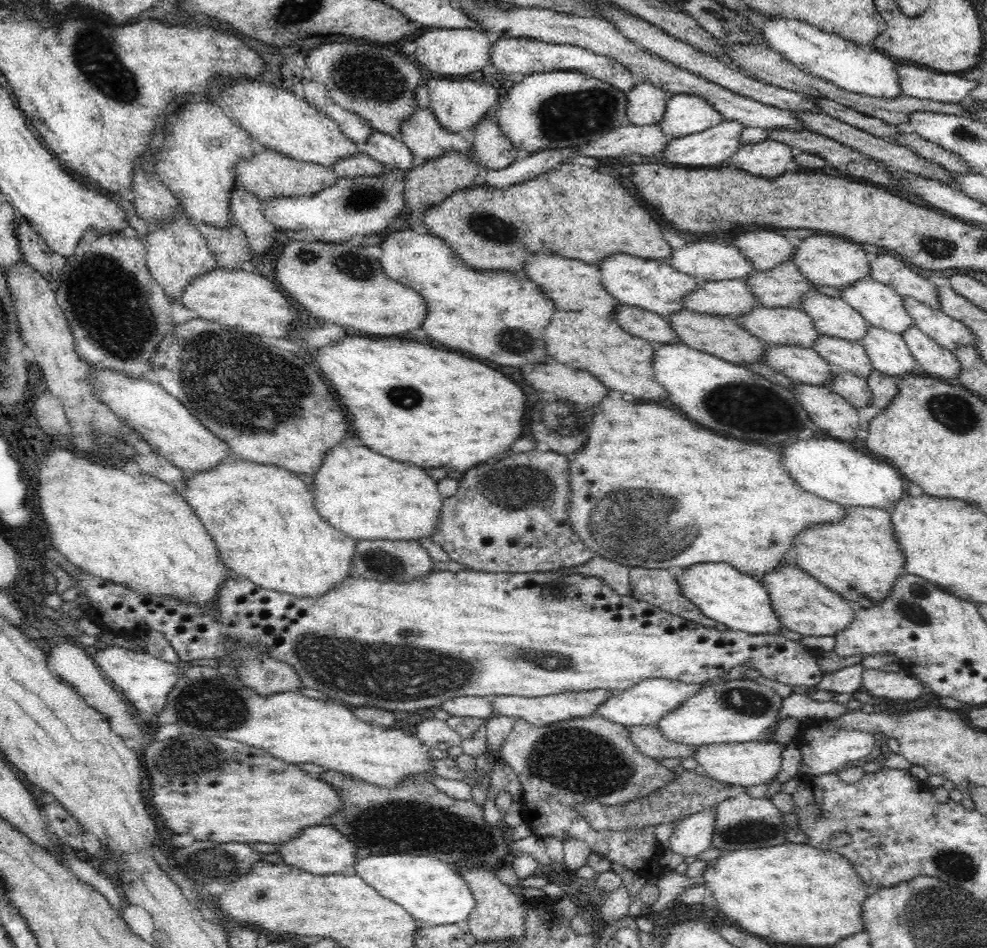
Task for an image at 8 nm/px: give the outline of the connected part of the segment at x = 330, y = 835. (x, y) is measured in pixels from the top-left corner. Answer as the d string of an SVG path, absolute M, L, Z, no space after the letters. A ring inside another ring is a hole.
M311 826L302 829L295 837L281 842L278 847L278 856L282 863L310 874L341 874L354 875L355 862L360 856L354 856L356 844L336 832L333 826Z

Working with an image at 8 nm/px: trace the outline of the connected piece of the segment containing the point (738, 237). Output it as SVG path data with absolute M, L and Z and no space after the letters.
M745 230L733 236L733 246L760 271L772 270L794 256L795 245L776 232Z

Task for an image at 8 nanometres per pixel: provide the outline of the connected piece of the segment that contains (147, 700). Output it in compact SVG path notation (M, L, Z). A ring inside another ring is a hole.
M106 647L104 649L92 650L94 660L100 667L104 679L107 679L132 707L136 708L139 714L160 714L168 702L168 692L176 686L178 678L182 678L184 667L170 665L162 659L158 659L150 653L143 653L142 650L135 651L124 649L124 647Z

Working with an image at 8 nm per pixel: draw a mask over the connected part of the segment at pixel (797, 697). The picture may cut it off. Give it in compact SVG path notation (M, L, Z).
M795 694L788 696L782 700L782 706L780 706L780 714L776 717L797 718L799 721L809 719L834 719L838 716L844 716L844 714L851 710L846 708L844 704L836 704L836 702L816 702L812 700L809 695Z

